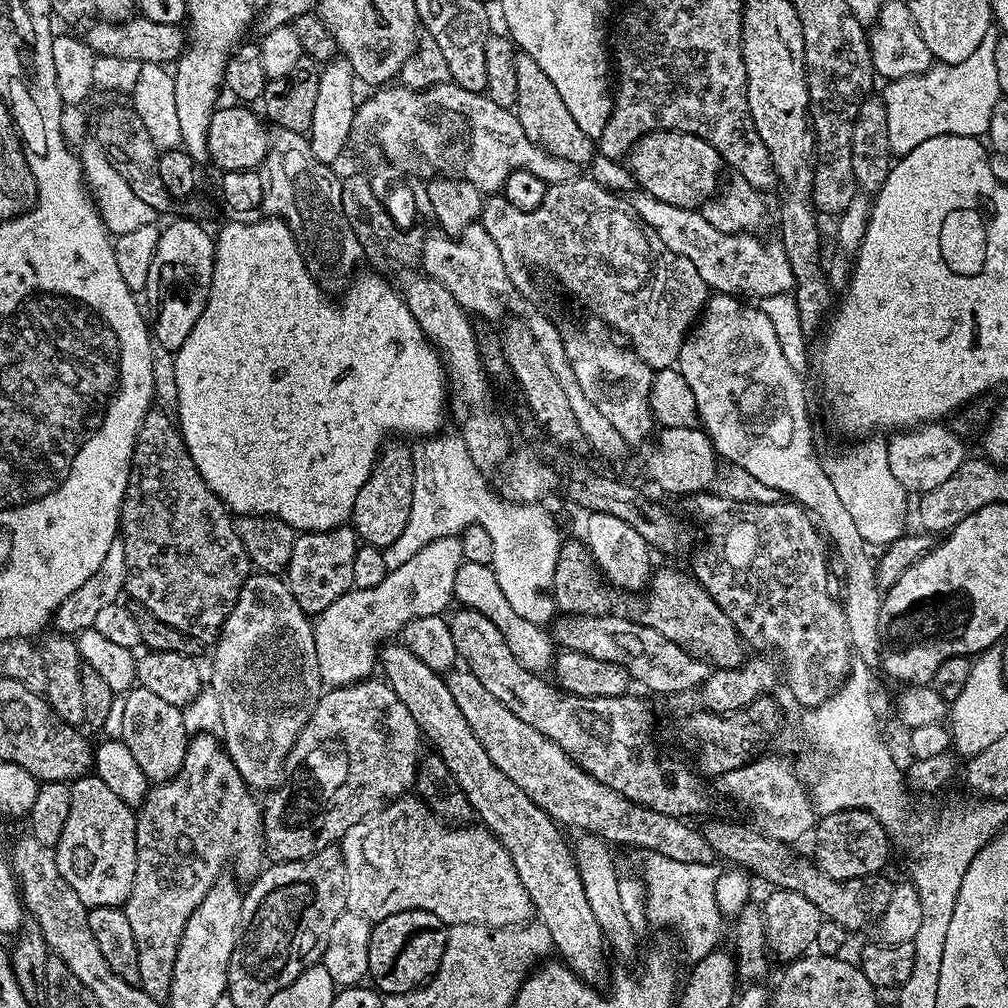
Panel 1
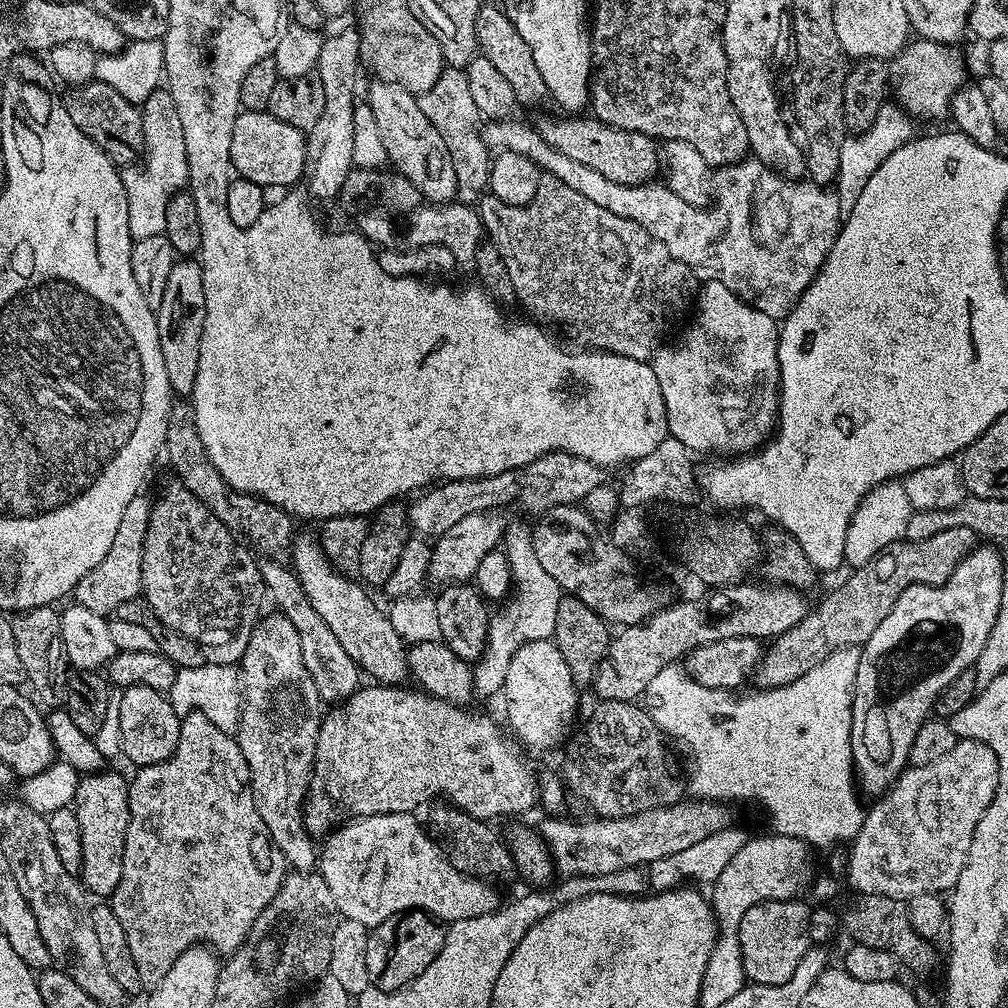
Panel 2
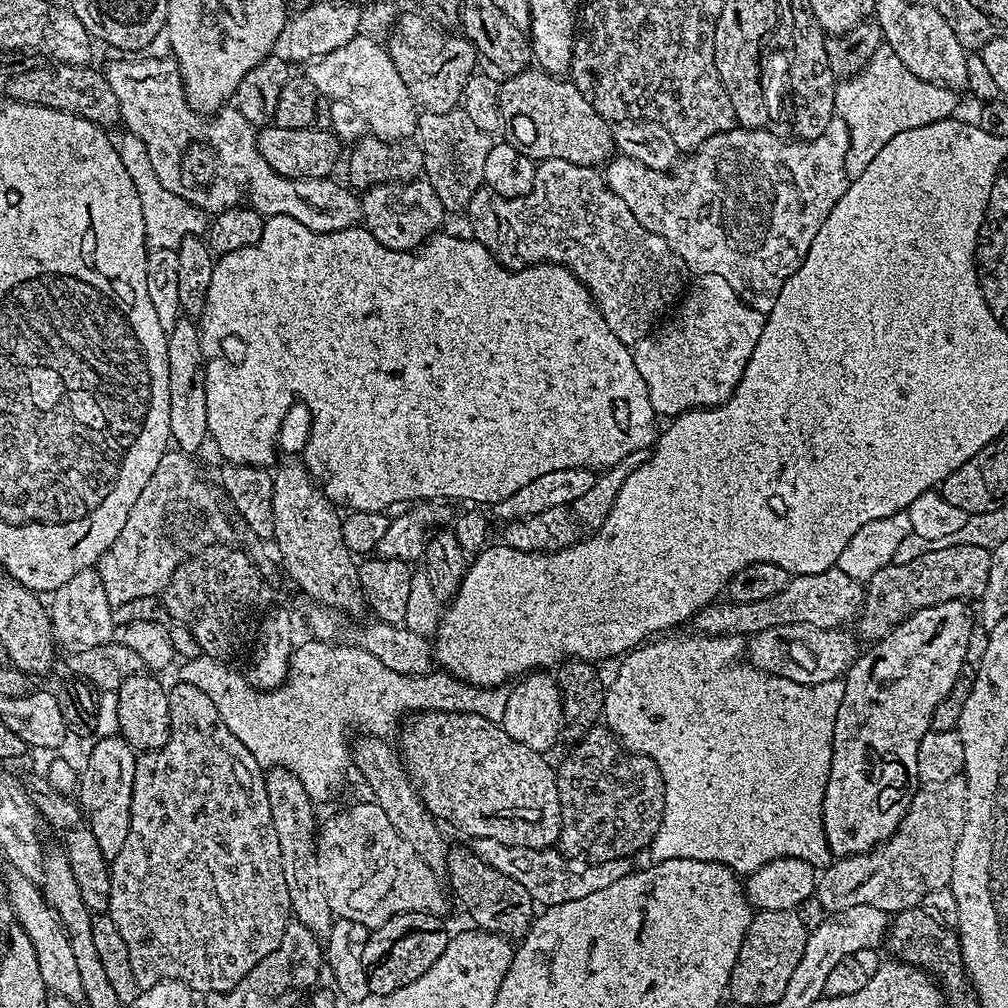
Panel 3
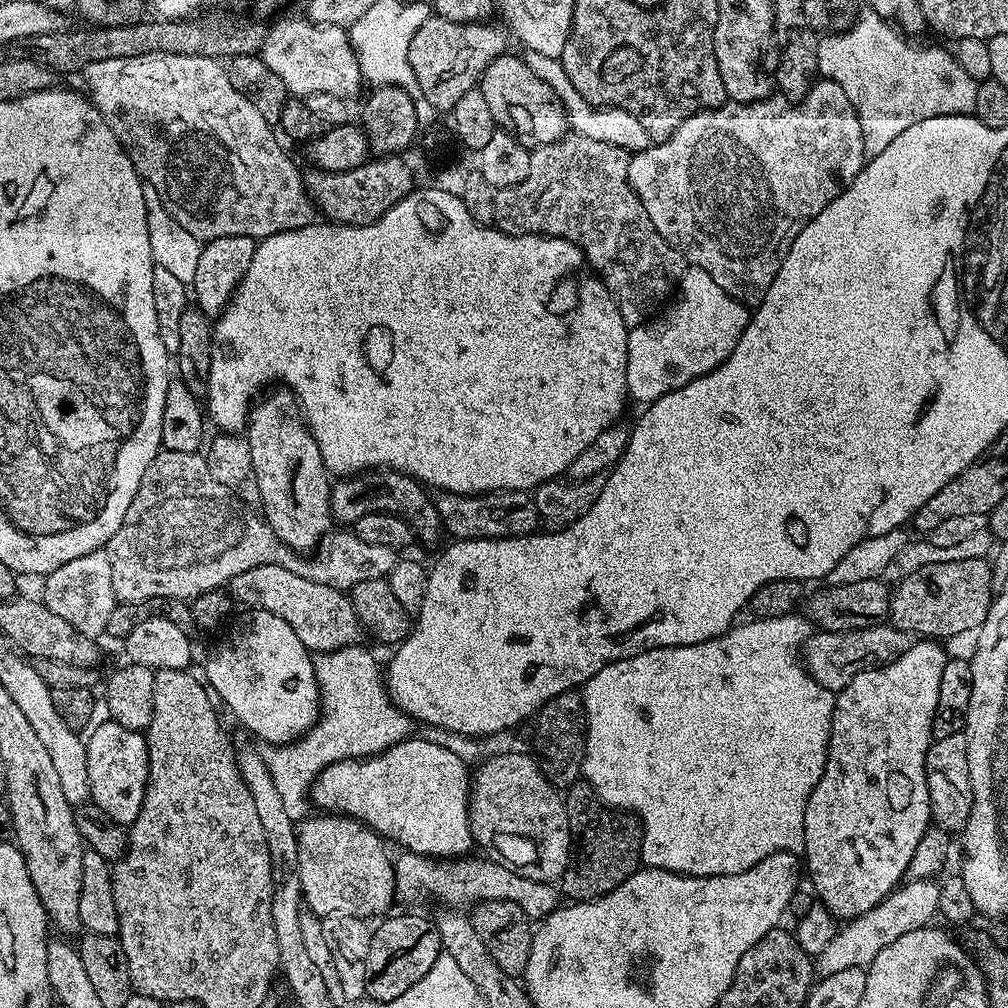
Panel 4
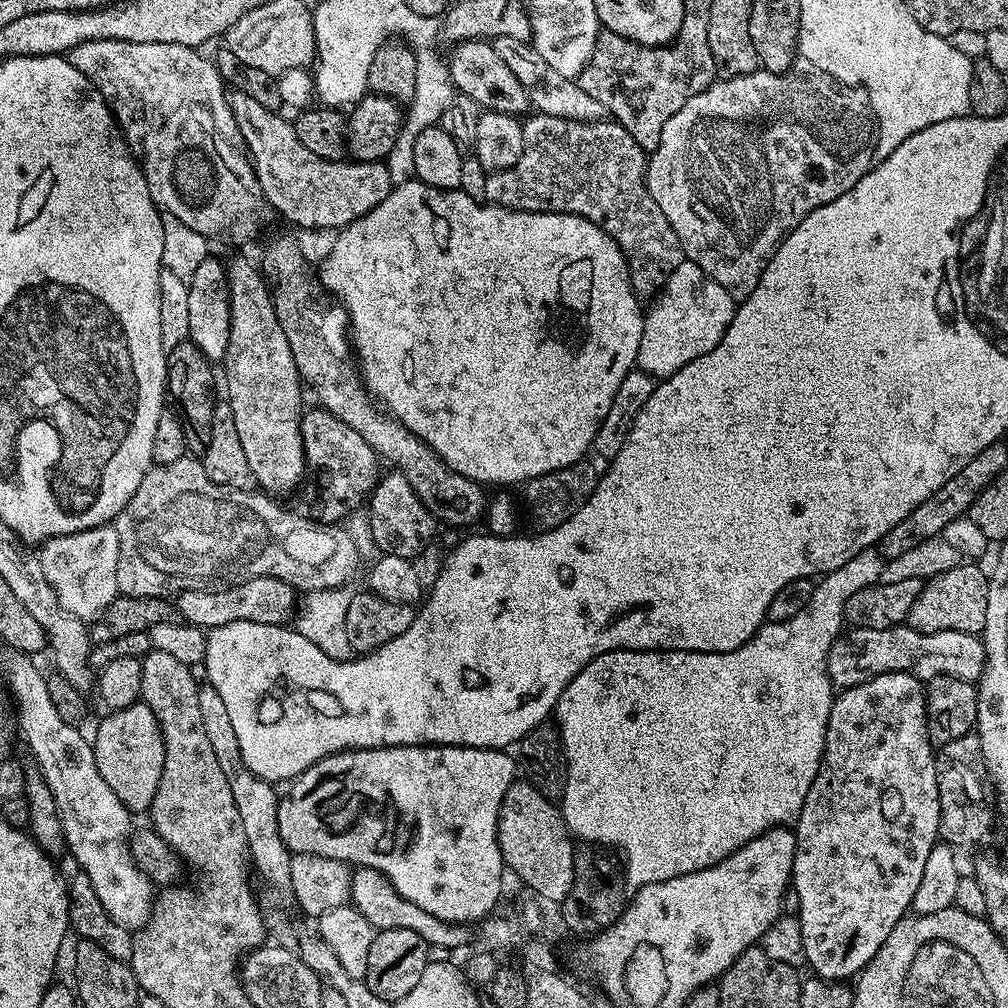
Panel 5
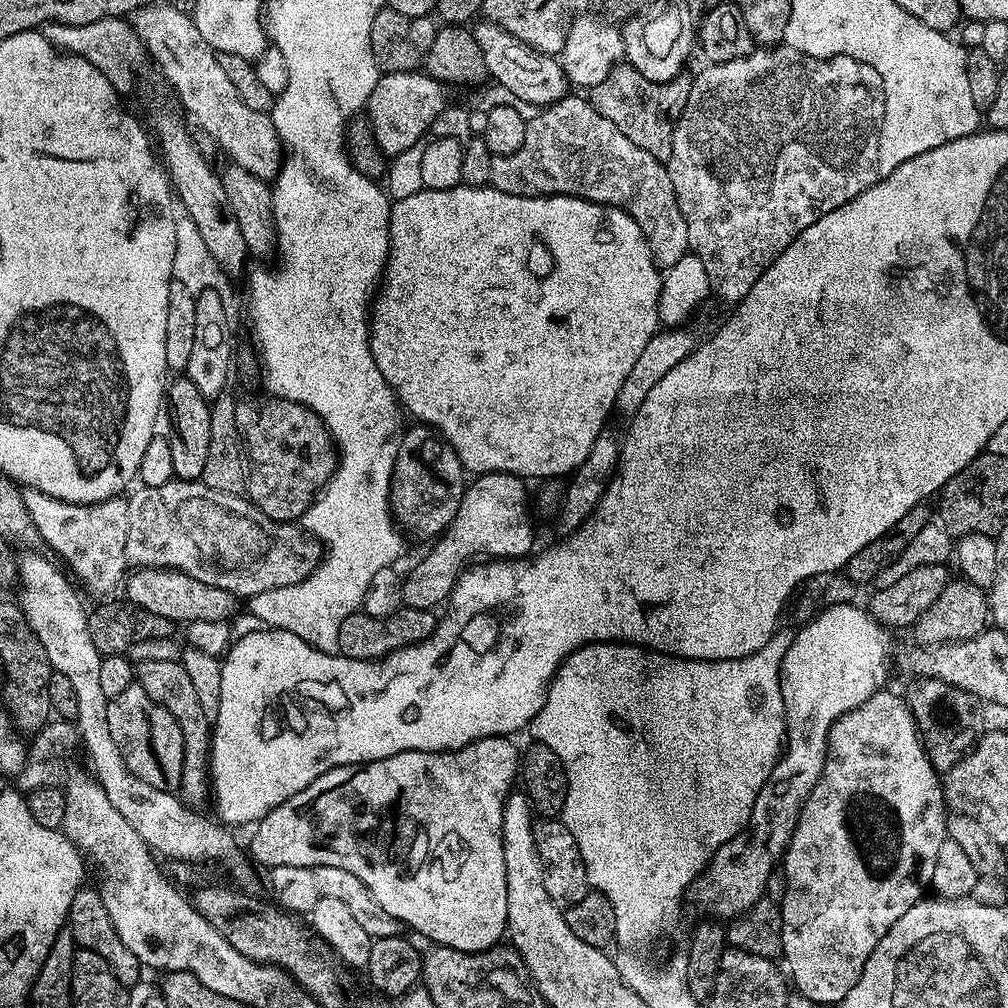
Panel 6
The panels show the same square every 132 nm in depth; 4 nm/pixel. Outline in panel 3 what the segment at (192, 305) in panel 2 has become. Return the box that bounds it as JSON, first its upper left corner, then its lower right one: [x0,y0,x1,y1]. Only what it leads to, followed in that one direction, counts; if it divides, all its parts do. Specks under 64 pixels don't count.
[166,318,209,454]

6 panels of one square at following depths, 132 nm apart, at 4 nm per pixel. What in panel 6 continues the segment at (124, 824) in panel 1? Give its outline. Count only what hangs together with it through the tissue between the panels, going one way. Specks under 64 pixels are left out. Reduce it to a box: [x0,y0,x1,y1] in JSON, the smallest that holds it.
[106,682,182,792]

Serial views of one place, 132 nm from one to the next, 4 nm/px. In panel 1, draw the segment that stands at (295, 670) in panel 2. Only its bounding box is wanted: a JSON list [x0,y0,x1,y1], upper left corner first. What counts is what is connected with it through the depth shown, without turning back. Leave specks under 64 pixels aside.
[211,575,322,790]

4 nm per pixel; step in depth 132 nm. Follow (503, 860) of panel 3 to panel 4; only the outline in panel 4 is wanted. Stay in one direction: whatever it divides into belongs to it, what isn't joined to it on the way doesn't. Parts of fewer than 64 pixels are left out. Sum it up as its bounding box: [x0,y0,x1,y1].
[393,851,562,922]

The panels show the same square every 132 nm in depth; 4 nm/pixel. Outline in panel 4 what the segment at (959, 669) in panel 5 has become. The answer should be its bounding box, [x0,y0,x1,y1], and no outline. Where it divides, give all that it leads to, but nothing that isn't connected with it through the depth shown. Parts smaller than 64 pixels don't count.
[802,622,913,694]

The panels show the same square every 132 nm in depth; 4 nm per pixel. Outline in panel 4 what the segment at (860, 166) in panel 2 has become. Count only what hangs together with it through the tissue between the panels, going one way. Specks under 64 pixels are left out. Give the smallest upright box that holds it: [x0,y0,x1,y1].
[816,10,977,158]

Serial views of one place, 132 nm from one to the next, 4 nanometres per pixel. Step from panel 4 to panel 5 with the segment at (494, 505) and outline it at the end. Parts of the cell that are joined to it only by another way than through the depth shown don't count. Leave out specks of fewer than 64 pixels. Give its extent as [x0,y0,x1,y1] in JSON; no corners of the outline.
[258,236,486,528]

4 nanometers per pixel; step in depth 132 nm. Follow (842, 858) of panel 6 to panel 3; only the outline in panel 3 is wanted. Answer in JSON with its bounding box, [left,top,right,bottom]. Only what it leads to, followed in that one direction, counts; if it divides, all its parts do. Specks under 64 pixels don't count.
[822,600,972,857]

